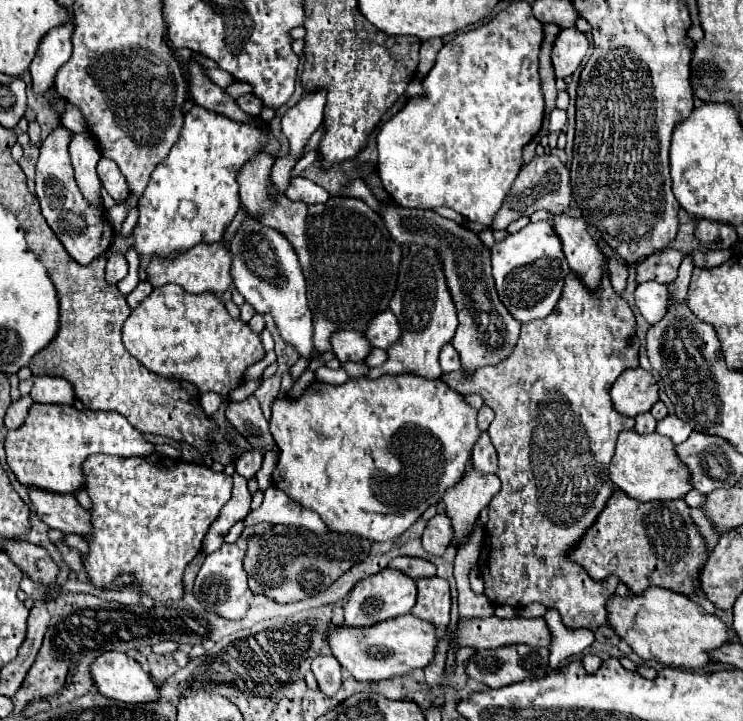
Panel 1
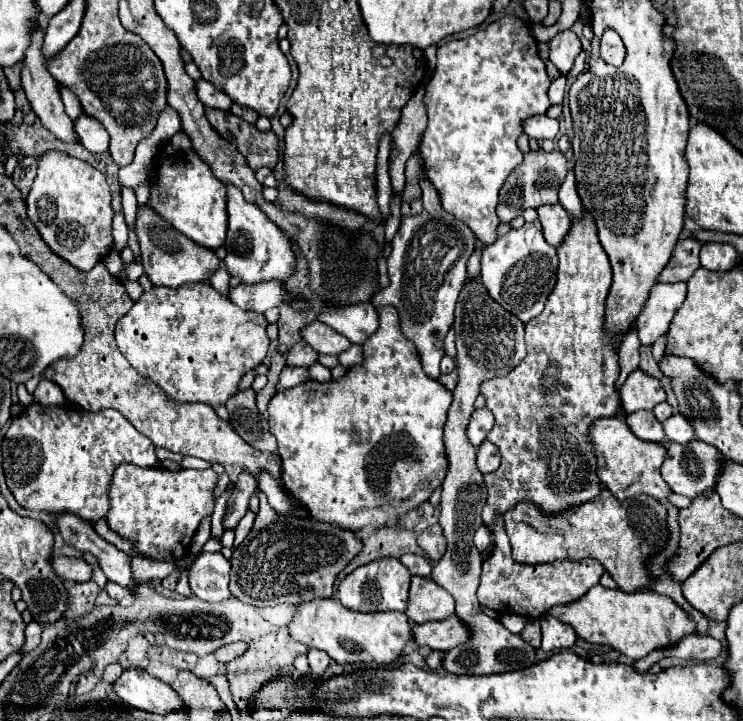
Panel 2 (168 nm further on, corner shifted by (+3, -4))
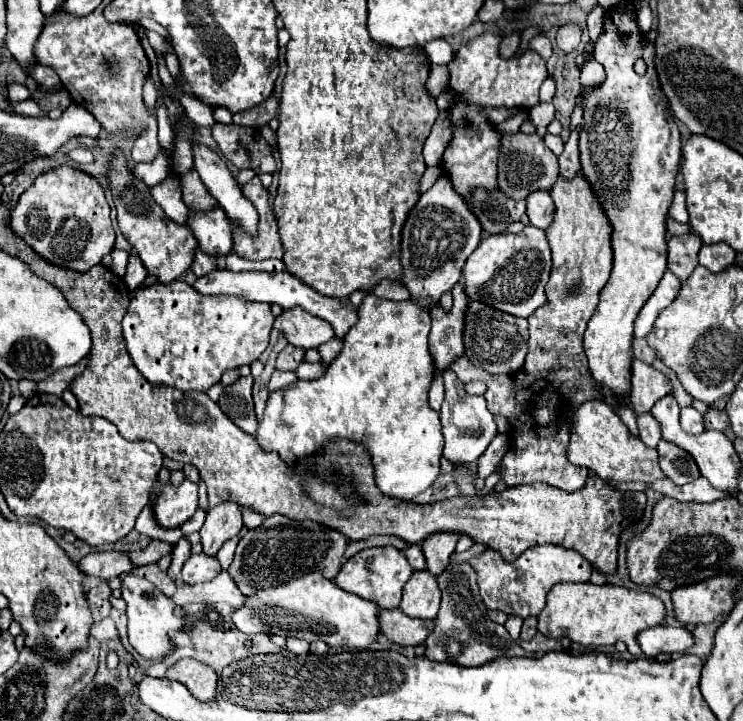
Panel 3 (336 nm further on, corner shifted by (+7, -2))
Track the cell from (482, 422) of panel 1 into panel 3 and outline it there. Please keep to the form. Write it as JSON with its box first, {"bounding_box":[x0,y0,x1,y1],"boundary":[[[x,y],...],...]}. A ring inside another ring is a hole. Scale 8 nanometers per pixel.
{"bounding_box":[440,369,496,465],"boundary":[[[444,369],[442,377],[444,377],[444,385],[446,385],[446,397],[444,397],[444,403],[440,409],[442,433],[446,439],[444,457],[450,459],[454,465],[456,463],[472,463],[484,453],[484,449],[488,447],[488,443],[496,435],[494,417],[486,407],[486,399],[484,397],[470,397],[464,391],[464,385],[460,383],[460,379],[452,373],[452,369]]]}

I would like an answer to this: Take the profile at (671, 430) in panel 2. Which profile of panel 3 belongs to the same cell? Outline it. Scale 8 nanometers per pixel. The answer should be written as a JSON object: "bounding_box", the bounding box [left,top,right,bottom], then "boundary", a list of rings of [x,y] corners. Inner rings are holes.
{"bounding_box":[680,407,704,435],"boundary":[[[684,407],[680,411],[680,425],[682,425],[682,431],[686,431],[688,435],[702,433],[704,431],[702,413],[698,413],[694,407]]]}

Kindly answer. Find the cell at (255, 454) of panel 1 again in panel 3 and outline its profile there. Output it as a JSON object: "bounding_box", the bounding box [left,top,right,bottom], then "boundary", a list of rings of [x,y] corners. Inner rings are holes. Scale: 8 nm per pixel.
{"bounding_box":[200,501,242,555],"boundary":[[[224,501],[222,505],[216,505],[214,509],[208,509],[206,523],[200,529],[202,547],[206,555],[216,555],[222,543],[242,529],[242,507],[234,501]]]}

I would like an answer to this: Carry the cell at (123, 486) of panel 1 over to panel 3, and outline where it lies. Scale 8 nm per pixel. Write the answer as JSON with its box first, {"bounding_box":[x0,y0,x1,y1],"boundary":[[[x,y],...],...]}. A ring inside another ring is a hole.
{"bounding_box":[150,479,198,529],"boundary":[[[156,479],[152,489],[158,489],[160,493],[156,499],[150,495],[150,507],[156,523],[164,529],[184,525],[198,509],[198,485],[190,479],[184,479],[180,485],[172,485],[170,481],[162,483]]]}

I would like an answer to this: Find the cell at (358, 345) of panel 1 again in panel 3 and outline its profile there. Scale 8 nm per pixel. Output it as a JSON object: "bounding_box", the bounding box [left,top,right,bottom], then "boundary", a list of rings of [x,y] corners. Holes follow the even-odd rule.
{"bounding_box":[274,307,334,349],"boundary":[[[298,307],[294,311],[282,311],[276,317],[274,327],[284,333],[288,343],[302,347],[302,349],[320,347],[328,343],[330,339],[334,339],[332,327],[328,327],[324,319],[316,319],[308,315],[306,311],[300,311]]]}

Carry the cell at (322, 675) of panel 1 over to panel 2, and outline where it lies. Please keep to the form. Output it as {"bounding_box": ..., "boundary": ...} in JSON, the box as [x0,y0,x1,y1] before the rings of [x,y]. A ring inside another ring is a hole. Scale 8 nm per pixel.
{"bounding_box":[308,649,330,675],"boundary":[[[310,649],[308,651],[308,661],[310,661],[312,673],[316,673],[316,675],[322,675],[326,671],[326,667],[330,665],[330,657],[320,649]]]}

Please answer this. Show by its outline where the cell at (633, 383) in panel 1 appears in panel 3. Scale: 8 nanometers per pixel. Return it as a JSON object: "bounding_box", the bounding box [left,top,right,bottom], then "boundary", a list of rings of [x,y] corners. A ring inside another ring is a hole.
{"bounding_box":[628,359,672,415],"boundary":[[[638,359],[632,361],[630,383],[632,387],[628,391],[628,399],[634,413],[638,415],[648,413],[658,399],[662,399],[672,391],[670,381],[660,371],[656,371],[652,365],[646,365]]]}

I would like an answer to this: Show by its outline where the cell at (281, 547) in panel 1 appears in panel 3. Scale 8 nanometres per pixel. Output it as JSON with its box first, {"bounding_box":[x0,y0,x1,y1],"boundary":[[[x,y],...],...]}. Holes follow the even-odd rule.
{"bounding_box":[228,515,348,597],"boundary":[[[270,515],[256,529],[248,529],[236,547],[228,575],[236,581],[238,589],[252,597],[254,591],[284,585],[308,573],[322,573],[324,579],[334,579],[342,567],[342,555],[348,539],[326,525],[314,521],[292,521],[284,515]]]}

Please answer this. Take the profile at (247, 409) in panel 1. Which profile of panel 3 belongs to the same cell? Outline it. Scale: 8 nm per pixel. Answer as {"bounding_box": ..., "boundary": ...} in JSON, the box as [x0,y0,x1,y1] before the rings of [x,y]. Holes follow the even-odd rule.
{"bounding_box":[218,375,258,435],"boundary":[[[252,375],[240,377],[230,387],[224,387],[218,405],[226,413],[226,417],[230,417],[242,431],[246,431],[248,435],[256,435],[258,421],[252,403]]]}

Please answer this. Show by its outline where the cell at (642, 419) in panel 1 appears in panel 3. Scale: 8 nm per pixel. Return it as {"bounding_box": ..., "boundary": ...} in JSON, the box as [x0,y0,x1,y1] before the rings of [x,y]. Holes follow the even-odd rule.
{"bounding_box":[636,413,662,447],"boundary":[[[642,413],[636,417],[636,421],[638,421],[638,435],[644,441],[644,445],[656,447],[658,441],[662,439],[660,423],[652,417],[652,413]]]}

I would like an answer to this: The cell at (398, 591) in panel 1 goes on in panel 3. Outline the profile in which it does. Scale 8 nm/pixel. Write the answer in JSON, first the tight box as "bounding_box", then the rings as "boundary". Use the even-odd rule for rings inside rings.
{"bounding_box":[336,547,412,609],"boundary":[[[372,547],[368,551],[356,553],[348,563],[342,565],[340,573],[336,575],[336,585],[348,593],[354,593],[366,601],[376,603],[380,609],[396,609],[400,605],[402,587],[412,575],[412,567],[404,559],[402,551],[394,547]]]}

